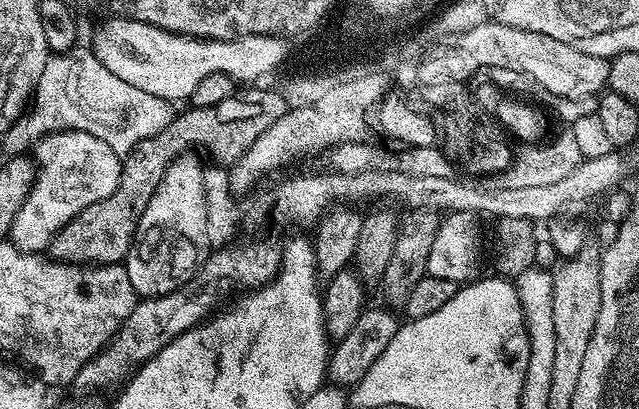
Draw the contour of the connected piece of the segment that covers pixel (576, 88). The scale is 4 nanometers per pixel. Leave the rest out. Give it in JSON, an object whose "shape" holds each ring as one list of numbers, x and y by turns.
{"shape":[[496,21,480,23,475,29,462,31,460,48,472,65,497,64,502,69,523,73,534,85,547,89,555,97,588,100,589,95,604,92,609,82,609,64,603,57,579,53,579,49,555,41,555,37,543,37,543,33,515,29]]}

